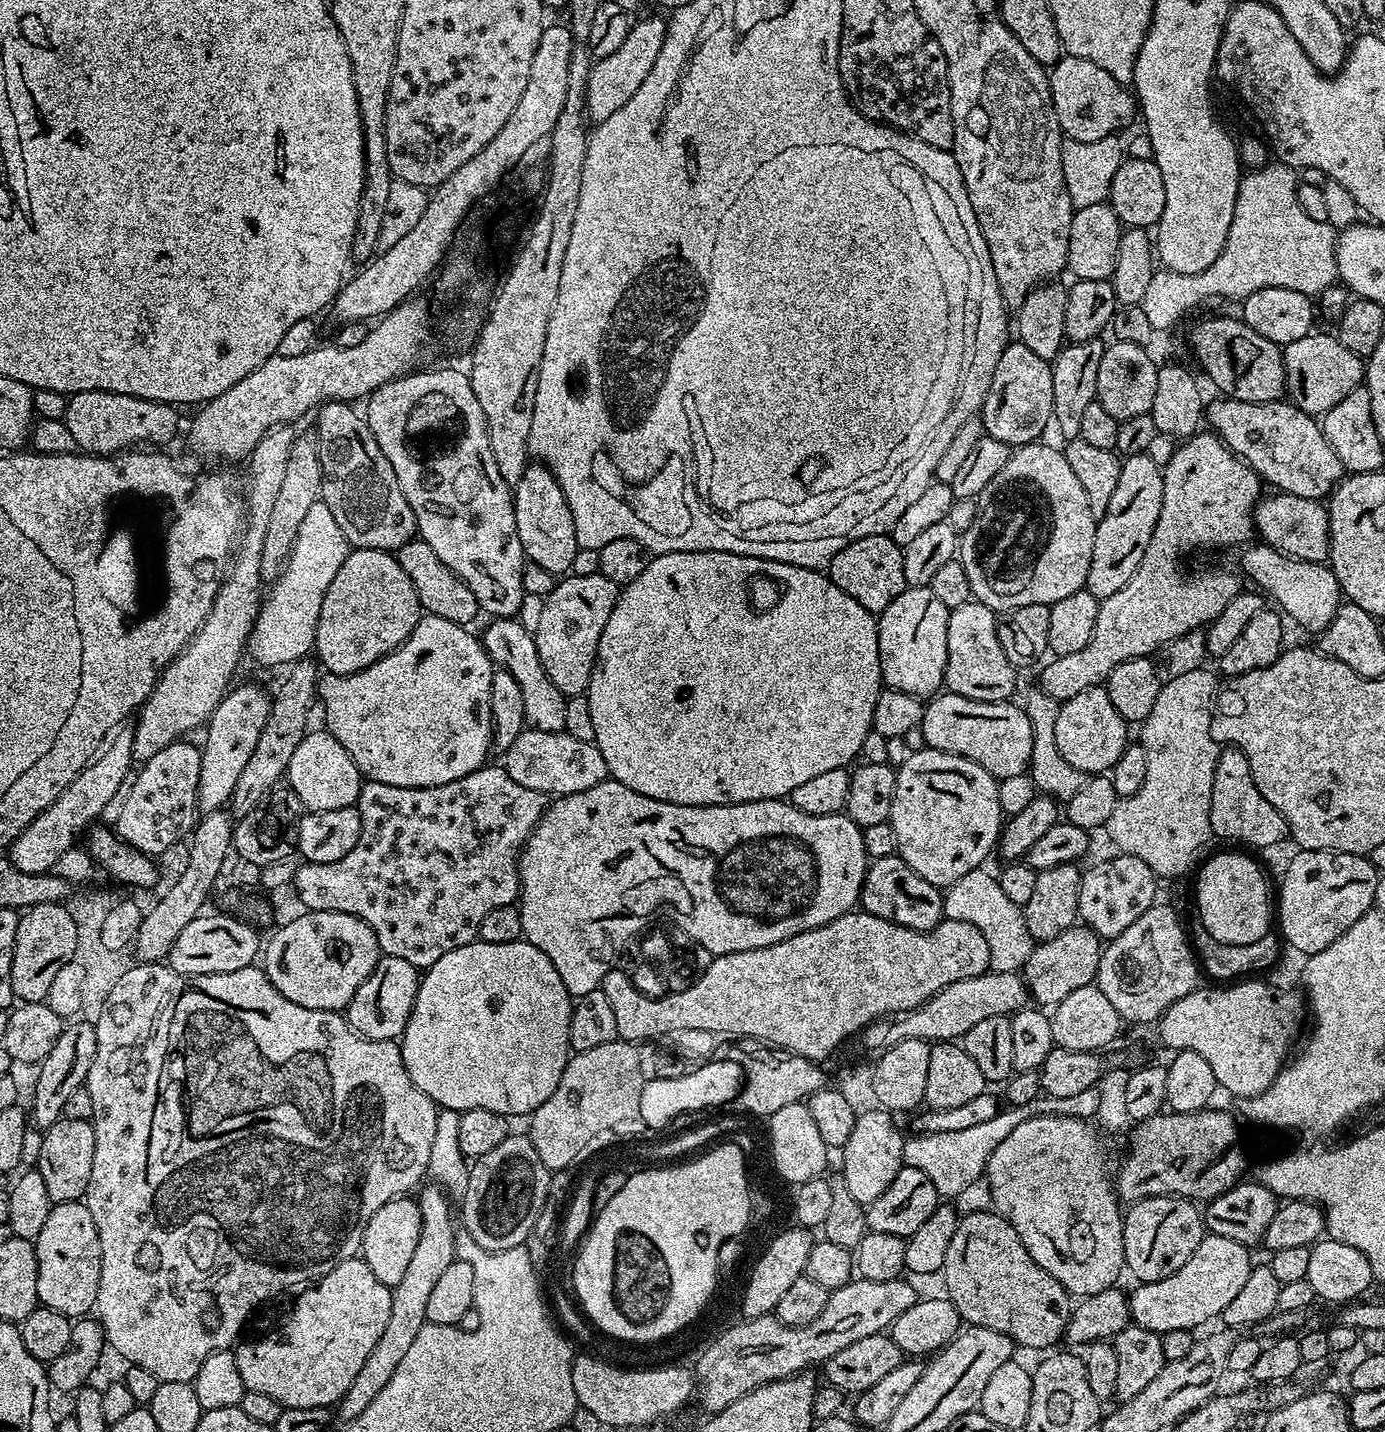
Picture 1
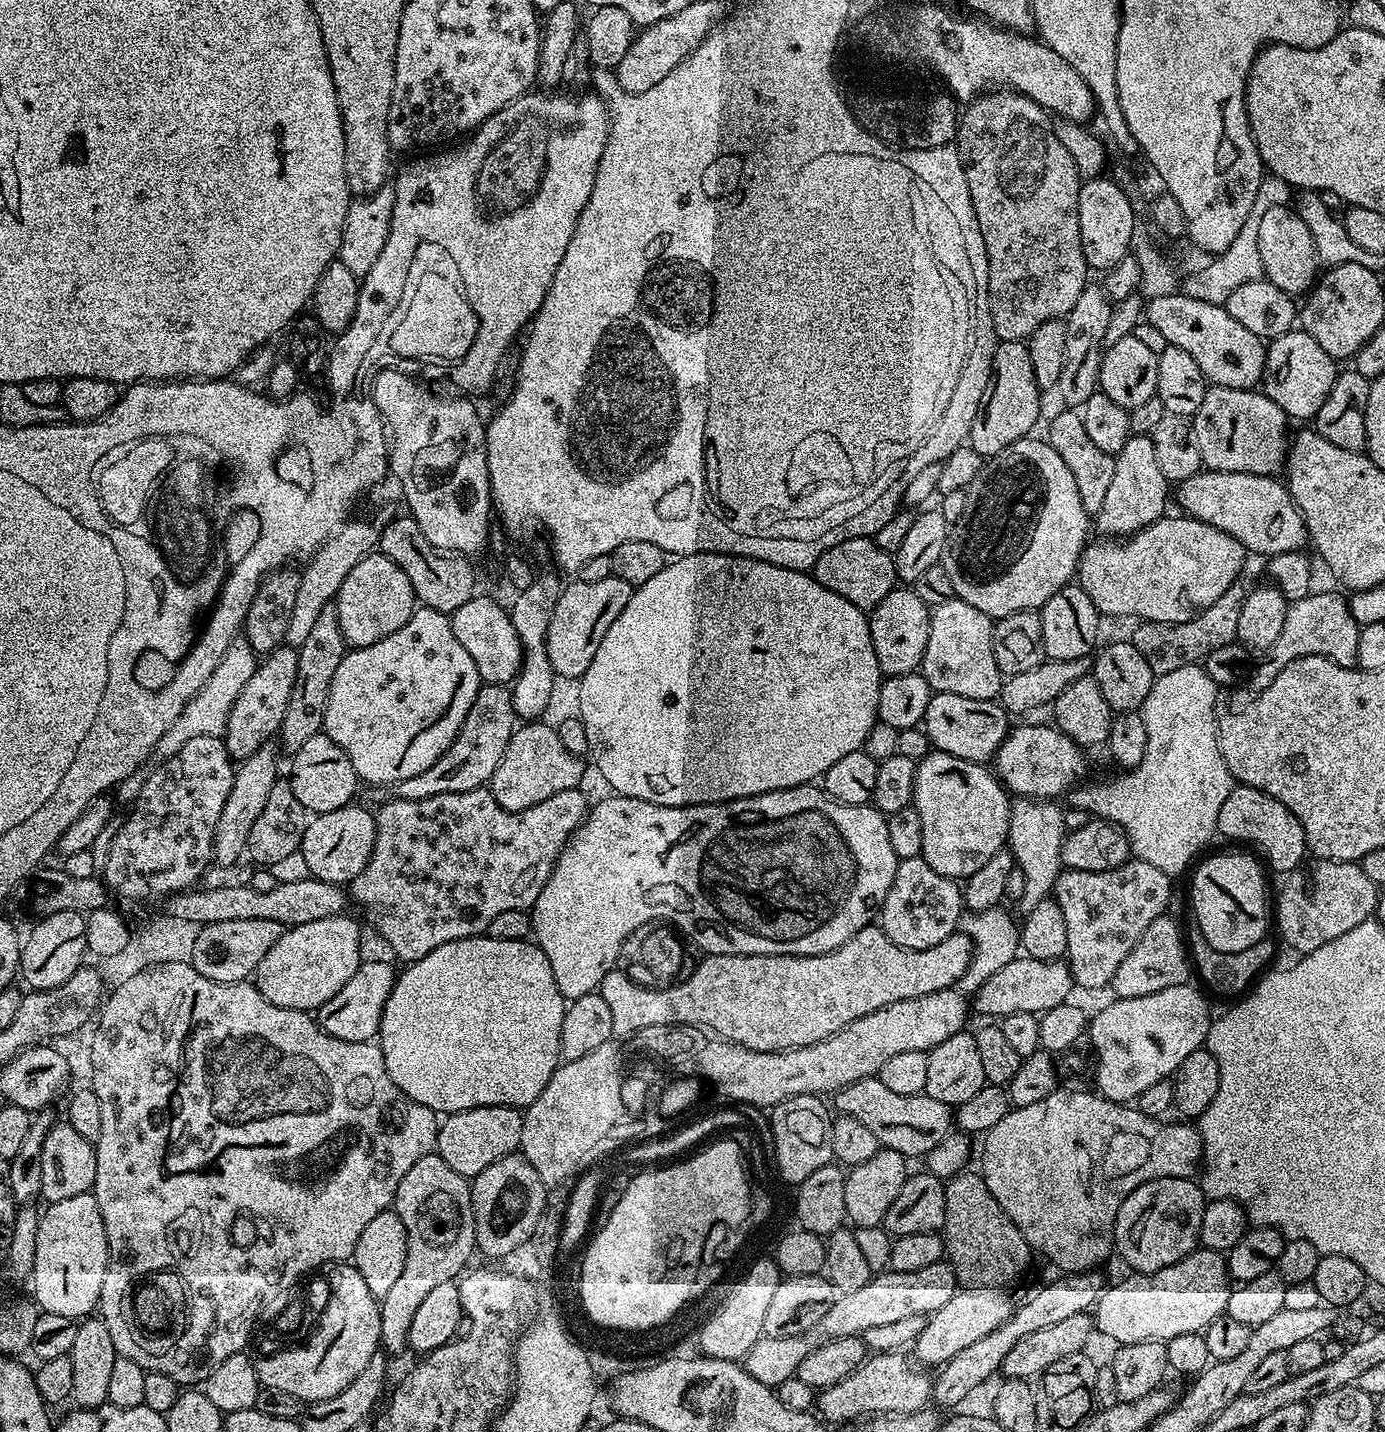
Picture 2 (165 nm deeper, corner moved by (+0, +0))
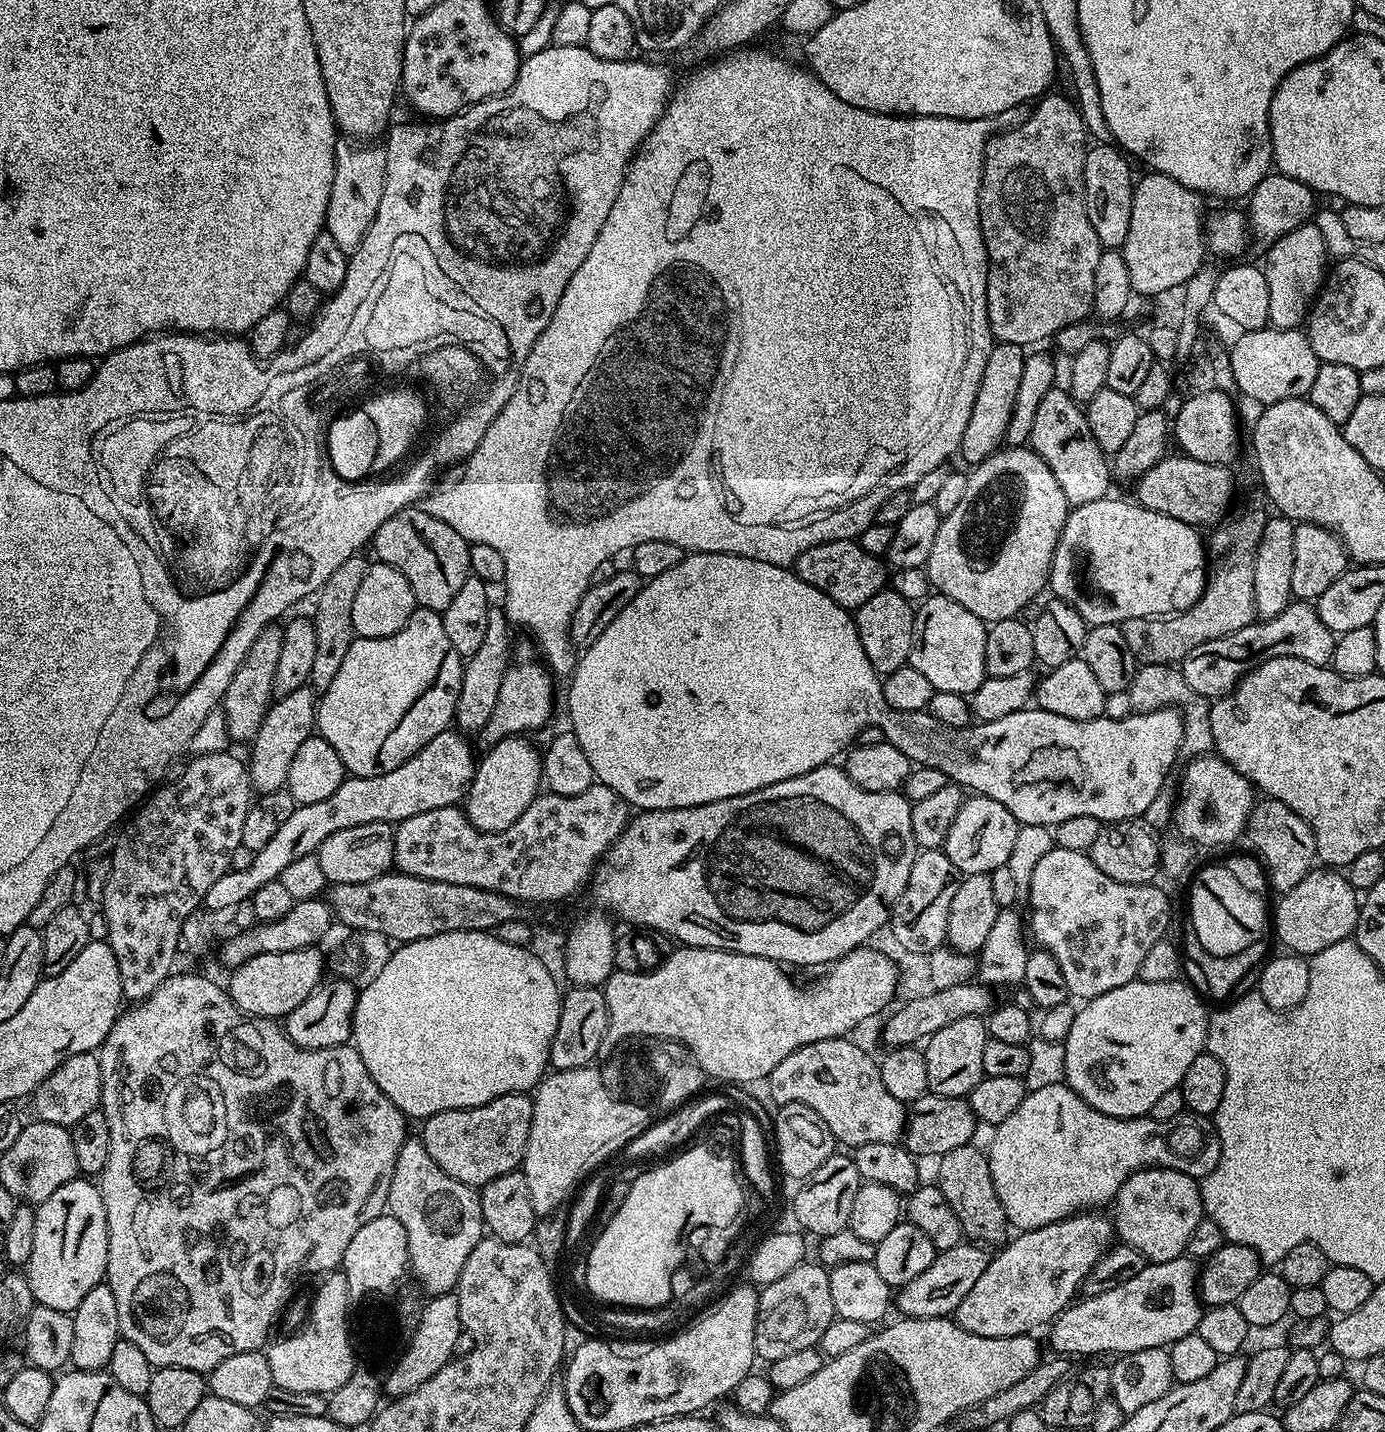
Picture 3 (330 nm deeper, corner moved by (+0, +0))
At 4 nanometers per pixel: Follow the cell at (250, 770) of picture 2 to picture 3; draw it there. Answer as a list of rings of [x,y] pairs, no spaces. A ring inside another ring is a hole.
[[[308,686],[290,690],[290,694],[273,699],[266,718],[262,718],[262,726],[258,726],[258,734],[250,741],[252,757],[246,760],[248,776],[257,793],[278,792],[287,785],[294,754],[298,754],[302,742],[314,734],[317,703],[317,693]]]

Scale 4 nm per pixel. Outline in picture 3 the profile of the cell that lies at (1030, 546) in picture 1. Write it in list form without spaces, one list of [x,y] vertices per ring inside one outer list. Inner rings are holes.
[[[1028,446],[1001,447],[968,472],[962,503],[941,519],[926,565],[929,585],[939,595],[958,602],[958,606],[966,606],[970,614],[978,614],[986,622],[1019,617],[1020,611],[1040,591],[1045,591],[1054,550],[1069,511],[1062,486],[1058,486],[1054,474],[1050,474],[1050,466],[1042,462],[1037,452]]]

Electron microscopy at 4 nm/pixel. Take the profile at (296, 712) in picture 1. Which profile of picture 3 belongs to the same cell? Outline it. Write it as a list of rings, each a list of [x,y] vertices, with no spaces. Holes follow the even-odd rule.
[[[357,554],[346,558],[346,562],[342,562],[342,566],[338,566],[338,570],[334,570],[334,574],[330,574],[330,578],[326,578],[326,582],[314,597],[316,616],[313,615],[311,621],[314,626],[315,653],[310,684],[320,694],[328,689],[330,682],[334,682],[334,677],[338,674],[342,661],[350,651],[352,641],[357,639],[352,621],[354,594],[358,594],[358,586],[362,586],[362,578],[366,578],[366,570],[369,565],[369,561],[363,560],[362,557],[363,555]]]

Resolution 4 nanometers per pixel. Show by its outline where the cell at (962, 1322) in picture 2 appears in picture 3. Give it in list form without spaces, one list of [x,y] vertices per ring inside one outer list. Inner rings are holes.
[[[1100,1210],[1077,1212],[1075,1216],[1068,1216],[1050,1226],[1013,1235],[997,1251],[1001,1252],[989,1259],[986,1270],[982,1270],[982,1278],[974,1282],[970,1294],[962,1298],[954,1313],[956,1325],[970,1334],[978,1334],[986,1338],[1022,1336],[1035,1333],[1037,1331],[1035,1328],[1040,1328],[1043,1324],[1044,1327],[1051,1325],[1052,1321],[1077,1299],[1090,1270],[1113,1243],[1113,1221],[1109,1217],[1107,1220],[1102,1213],[1103,1211]]]

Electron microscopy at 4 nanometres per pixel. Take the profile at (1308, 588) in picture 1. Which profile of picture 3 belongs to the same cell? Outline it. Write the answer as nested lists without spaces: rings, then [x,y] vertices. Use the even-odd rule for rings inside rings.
[[[1105,498],[1098,502],[1086,502],[1086,506],[1078,506],[1069,511],[1062,534],[1058,538],[1058,546],[1054,550],[1054,558],[1052,559],[1052,569],[1048,571],[1047,587],[1052,588],[1051,595],[1057,600],[1066,601],[1071,608],[1078,610],[1078,614],[1083,618],[1085,624],[1091,626],[1093,624],[1121,624],[1124,620],[1130,618],[1146,618],[1147,616],[1166,617],[1178,612],[1184,612],[1190,606],[1194,606],[1194,602],[1198,602],[1198,598],[1204,589],[1206,579],[1206,569],[1208,566],[1208,557],[1206,555],[1206,540],[1202,535],[1199,536],[1197,529],[1193,525],[1188,524],[1185,520],[1178,518],[1170,518],[1170,514],[1158,514],[1158,510],[1150,510],[1143,508],[1138,502],[1128,500],[1112,500],[1113,498]]]

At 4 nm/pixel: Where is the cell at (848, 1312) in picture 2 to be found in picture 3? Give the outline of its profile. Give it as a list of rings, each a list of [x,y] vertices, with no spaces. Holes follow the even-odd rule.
[[[961,1242],[945,1252],[937,1252],[934,1262],[914,1278],[914,1282],[906,1282],[894,1296],[894,1304],[901,1308],[905,1317],[934,1318],[935,1316],[951,1317],[957,1306],[970,1294],[974,1282],[982,1278],[982,1270],[986,1270],[990,1256],[976,1242]]]

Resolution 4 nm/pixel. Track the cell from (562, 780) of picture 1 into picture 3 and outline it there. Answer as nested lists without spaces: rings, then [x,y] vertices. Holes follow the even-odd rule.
[[[507,736],[502,738],[479,757],[472,785],[462,807],[468,813],[468,821],[483,832],[501,832],[534,803],[542,788],[544,762],[541,749],[531,744],[531,739],[524,736]]]

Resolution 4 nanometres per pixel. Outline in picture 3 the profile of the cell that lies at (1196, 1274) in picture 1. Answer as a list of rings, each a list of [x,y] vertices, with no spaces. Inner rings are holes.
[[[1185,1254],[1174,1258],[1170,1262],[1151,1262],[1145,1263],[1144,1269],[1138,1274],[1134,1274],[1134,1278],[1130,1278],[1130,1282],[1122,1282],[1122,1286],[1114,1286],[1114,1290],[1106,1290],[1097,1296],[1084,1296],[1077,1299],[1075,1302],[1068,1305],[1050,1325],[1052,1331],[1052,1348],[1053,1353],[1063,1354],[1065,1357],[1073,1358],[1072,1356],[1096,1356],[1099,1352],[1112,1352],[1111,1354],[1123,1354],[1125,1352],[1133,1352],[1134,1350],[1146,1350],[1147,1348],[1162,1348],[1171,1346],[1178,1338],[1186,1338],[1193,1335],[1200,1321],[1202,1305],[1200,1302],[1200,1294],[1198,1291],[1198,1264],[1193,1257]]]

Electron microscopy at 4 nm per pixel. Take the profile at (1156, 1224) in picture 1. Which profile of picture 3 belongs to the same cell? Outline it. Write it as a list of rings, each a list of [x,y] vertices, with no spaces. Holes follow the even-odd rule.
[[[1144,1168],[1141,1172],[1130,1174],[1118,1190],[1114,1201],[1115,1208],[1114,1232],[1119,1243],[1129,1244],[1131,1248],[1144,1255],[1145,1261],[1153,1264],[1170,1262],[1174,1258],[1185,1255],[1191,1232],[1198,1227],[1200,1220],[1205,1219],[1204,1203],[1200,1197],[1197,1177],[1187,1176],[1169,1168]]]

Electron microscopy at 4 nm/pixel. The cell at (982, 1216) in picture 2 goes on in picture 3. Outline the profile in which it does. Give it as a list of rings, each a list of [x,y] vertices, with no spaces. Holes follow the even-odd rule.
[[[975,1143],[963,1144],[958,1146],[958,1150],[950,1150],[950,1154],[942,1156],[938,1187],[942,1194],[946,1194],[946,1202],[950,1202],[954,1214],[958,1214],[958,1222],[962,1222],[962,1230],[969,1241],[979,1242],[984,1246],[1000,1246],[1009,1239],[1010,1225],[1006,1210],[1002,1210],[1002,1202],[994,1190],[988,1157],[976,1147]]]

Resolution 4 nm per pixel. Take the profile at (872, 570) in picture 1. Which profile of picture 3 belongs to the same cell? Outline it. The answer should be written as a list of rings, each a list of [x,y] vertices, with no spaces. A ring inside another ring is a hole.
[[[844,540],[844,541],[830,541],[822,545],[811,546],[806,550],[796,561],[794,561],[794,571],[798,578],[802,578],[802,582],[810,582],[810,586],[814,586],[818,590],[822,590],[822,594],[826,594],[830,598],[834,598],[834,602],[838,602],[838,606],[847,608],[849,610],[855,610],[862,607],[866,602],[870,602],[870,598],[874,598],[874,594],[885,591],[886,588],[886,572],[884,576],[884,568],[886,569],[886,564],[883,559],[874,554],[866,554],[866,550],[862,550],[862,546],[856,540]]]

